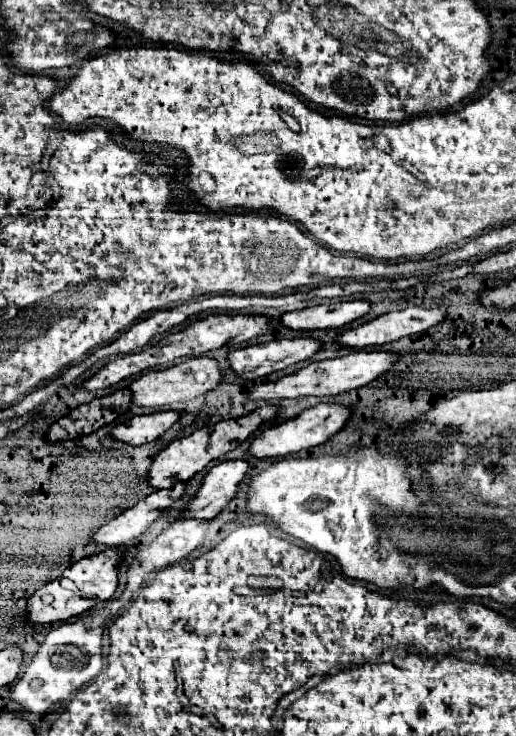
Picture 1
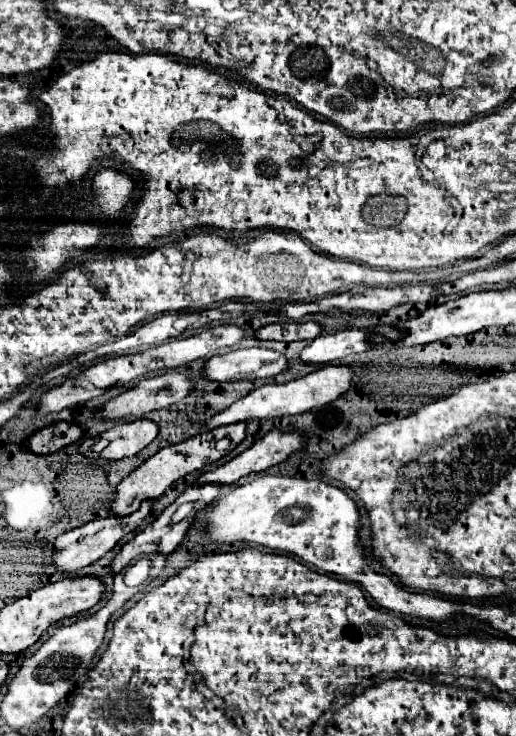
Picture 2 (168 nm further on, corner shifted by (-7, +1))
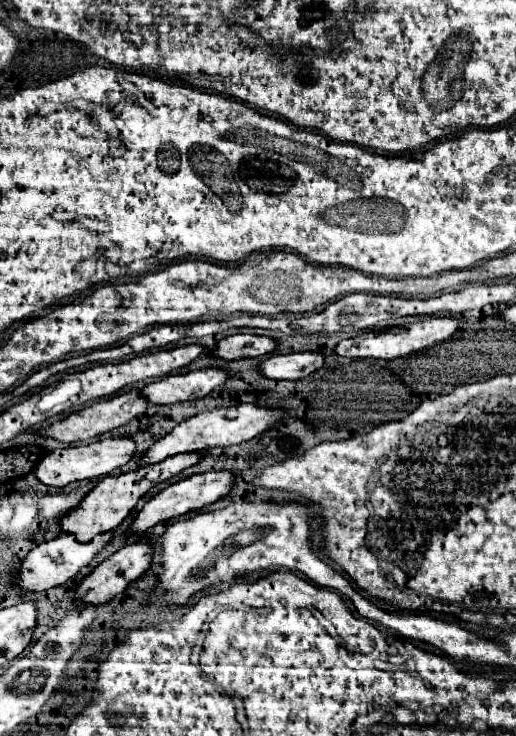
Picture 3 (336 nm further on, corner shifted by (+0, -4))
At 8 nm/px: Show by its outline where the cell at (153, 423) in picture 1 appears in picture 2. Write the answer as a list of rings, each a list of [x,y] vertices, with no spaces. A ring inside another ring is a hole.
[[[142,418],[128,424],[116,424],[114,428],[106,430],[102,438],[106,438],[110,444],[100,454],[90,454],[88,446],[82,446],[80,450],[84,456],[90,456],[90,458],[122,460],[144,450],[156,438],[156,434],[158,434],[158,424],[148,418]]]

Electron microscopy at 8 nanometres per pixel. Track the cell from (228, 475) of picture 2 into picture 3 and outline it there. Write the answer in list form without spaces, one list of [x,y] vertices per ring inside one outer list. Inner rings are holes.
[[[209,471],[209,473],[199,473],[199,475],[191,475],[179,483],[173,483],[169,485],[167,489],[159,491],[149,503],[143,505],[143,509],[137,513],[133,525],[131,525],[131,531],[133,533],[145,533],[147,529],[151,529],[153,525],[157,523],[165,523],[173,517],[179,517],[183,513],[189,513],[189,511],[199,511],[203,509],[205,505],[229,495],[229,491],[235,487],[235,473],[231,471]]]

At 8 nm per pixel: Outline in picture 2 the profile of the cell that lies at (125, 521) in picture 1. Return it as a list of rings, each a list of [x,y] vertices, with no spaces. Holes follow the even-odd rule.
[[[126,518],[92,520],[54,538],[52,564],[58,572],[76,572],[110,552],[124,536]]]

